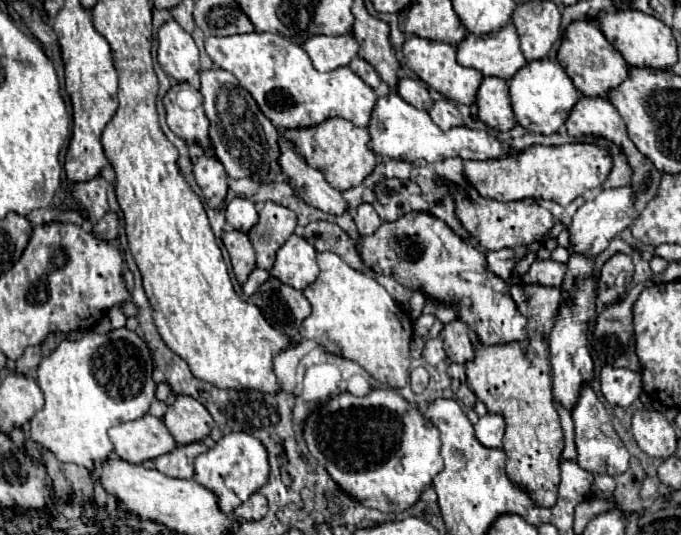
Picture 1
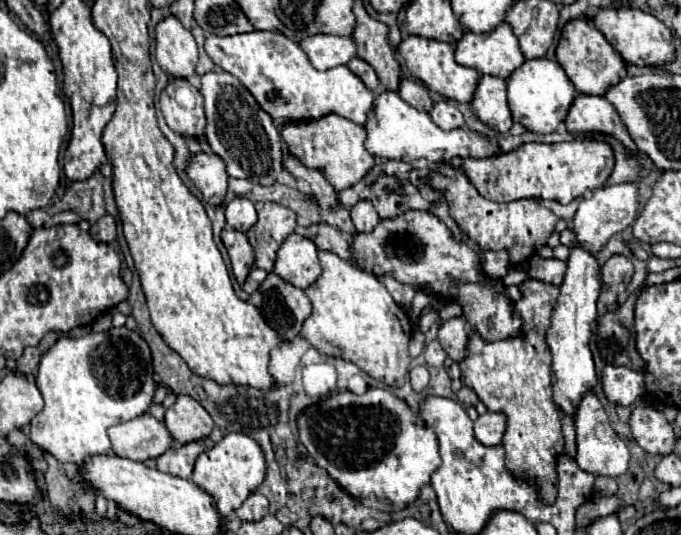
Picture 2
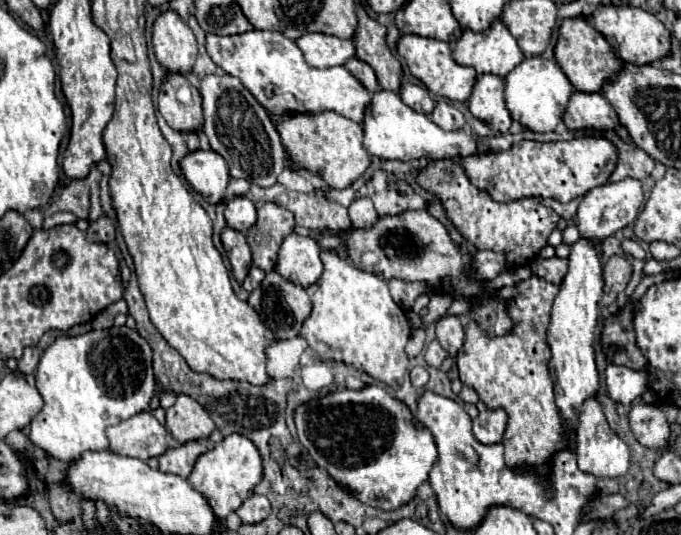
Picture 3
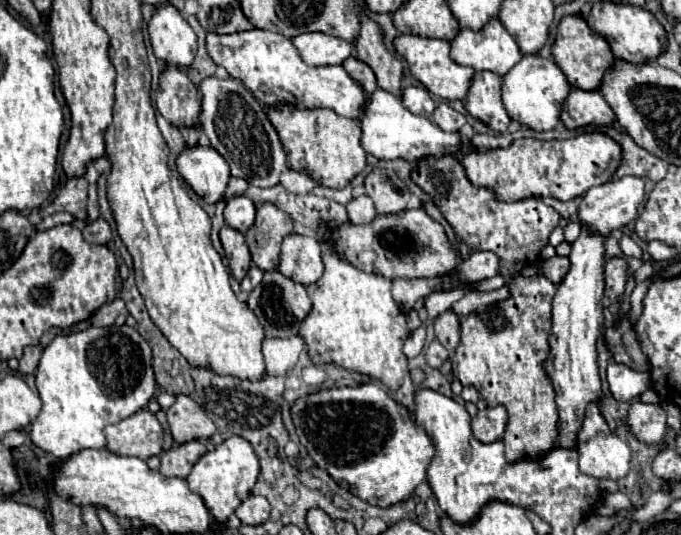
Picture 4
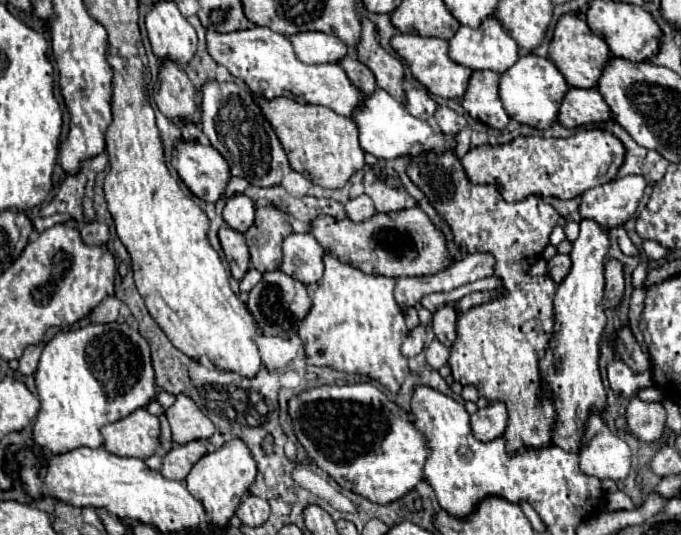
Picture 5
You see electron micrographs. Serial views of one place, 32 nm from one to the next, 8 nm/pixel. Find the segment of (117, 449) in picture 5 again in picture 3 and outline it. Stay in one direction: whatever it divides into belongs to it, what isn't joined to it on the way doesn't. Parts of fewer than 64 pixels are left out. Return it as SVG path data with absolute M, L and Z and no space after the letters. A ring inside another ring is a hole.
M148 410L110 426L106 436L110 440L110 450L120 456L148 460L166 452L166 428Z

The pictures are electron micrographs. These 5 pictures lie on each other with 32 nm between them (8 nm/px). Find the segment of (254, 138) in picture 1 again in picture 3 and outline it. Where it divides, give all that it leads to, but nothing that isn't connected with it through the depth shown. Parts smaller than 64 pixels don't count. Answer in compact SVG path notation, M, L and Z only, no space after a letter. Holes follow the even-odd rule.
M230 74L204 76L200 84L202 110L204 110L204 134L210 140L210 148L218 152L230 166L232 178L244 178L256 186L274 186L278 174L288 166L282 140L276 126L262 104L242 86L242 82Z

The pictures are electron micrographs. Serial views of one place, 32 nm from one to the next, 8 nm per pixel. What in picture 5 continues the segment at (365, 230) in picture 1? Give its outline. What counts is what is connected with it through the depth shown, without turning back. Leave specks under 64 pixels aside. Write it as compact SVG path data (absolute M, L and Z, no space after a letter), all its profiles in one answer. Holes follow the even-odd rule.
M360 194L360 196L356 196L356 198L350 198L350 200L344 204L344 210L346 210L346 216L348 216L352 222L364 222L364 220L368 220L370 216L376 214L374 204L372 204L372 200L370 200L366 194Z

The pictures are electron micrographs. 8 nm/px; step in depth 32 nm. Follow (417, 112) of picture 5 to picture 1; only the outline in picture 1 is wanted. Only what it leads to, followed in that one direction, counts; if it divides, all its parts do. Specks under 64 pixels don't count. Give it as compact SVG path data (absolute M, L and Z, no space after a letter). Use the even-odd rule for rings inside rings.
M404 78L398 82L398 94L418 110L430 110L432 98L428 96L428 86L414 78Z

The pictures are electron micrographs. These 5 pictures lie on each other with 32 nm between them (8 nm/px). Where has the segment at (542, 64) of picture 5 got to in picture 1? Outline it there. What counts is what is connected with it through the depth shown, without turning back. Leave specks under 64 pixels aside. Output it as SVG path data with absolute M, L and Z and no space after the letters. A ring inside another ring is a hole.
M540 58L522 66L514 74L514 78L508 80L508 88L510 88L510 102L516 122L522 124L528 132L536 132L536 134L558 132L558 128L566 122L572 106L580 98L580 92L574 88L566 70L550 58Z

